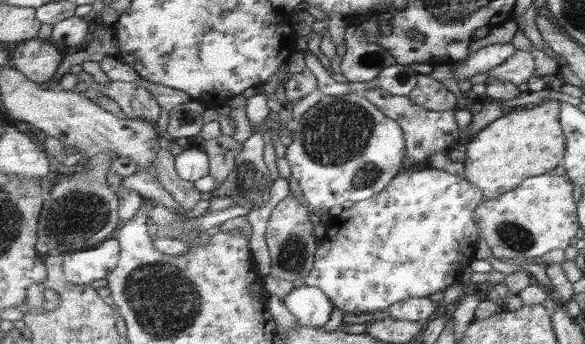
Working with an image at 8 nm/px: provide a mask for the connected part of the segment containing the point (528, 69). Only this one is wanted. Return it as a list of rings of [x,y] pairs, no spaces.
[[[518,50],[518,52],[509,58],[501,66],[492,68],[488,71],[488,80],[507,80],[513,82],[517,86],[529,82],[530,78],[535,72],[535,58],[531,56],[530,52],[525,50]]]

